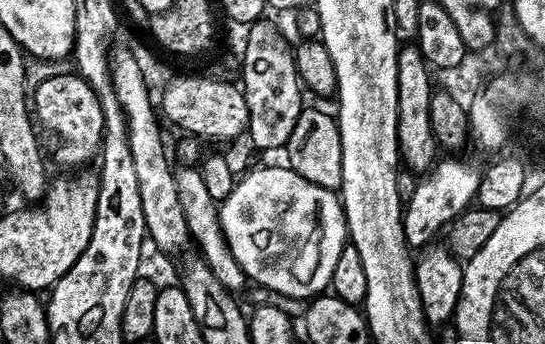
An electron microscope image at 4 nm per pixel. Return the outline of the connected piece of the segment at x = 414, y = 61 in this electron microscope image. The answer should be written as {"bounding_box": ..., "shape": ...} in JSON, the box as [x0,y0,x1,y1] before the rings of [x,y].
{"bounding_box":[396,45,439,174],"shape":[[[404,45],[397,56],[396,68],[396,106],[397,143],[402,163],[416,174],[431,170],[436,163],[439,151],[430,124],[430,96],[433,91],[428,63],[416,45]]]}

